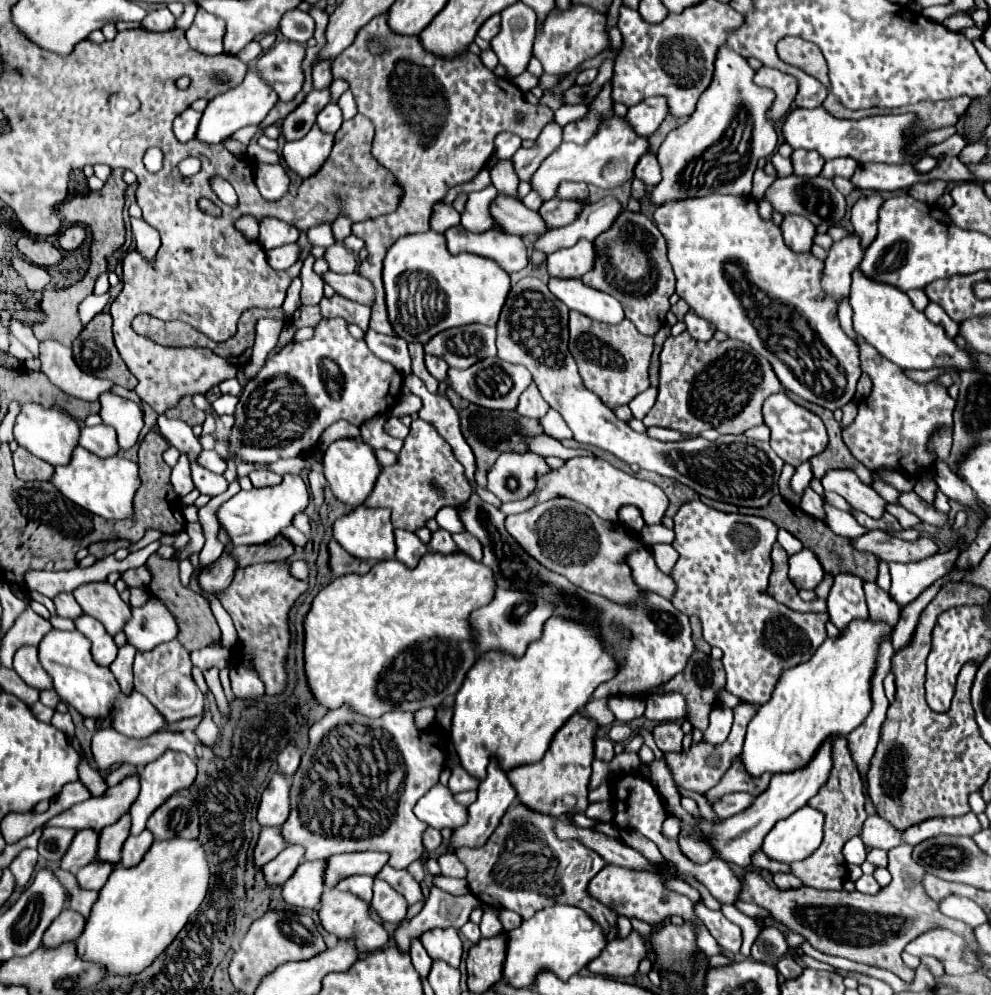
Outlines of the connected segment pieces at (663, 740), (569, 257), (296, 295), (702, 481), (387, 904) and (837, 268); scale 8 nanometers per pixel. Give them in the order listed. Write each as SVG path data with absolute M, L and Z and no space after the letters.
M664 722L664 724L658 724L654 730L654 740L656 740L656 746L662 750L662 752L680 752L682 750L682 738L684 738L684 732L680 728L678 722Z
M582 238L570 248L560 248L546 258L548 274L554 278L582 278L596 264L594 242Z
M292 282L288 288L286 300L282 304L282 314L286 320L290 320L292 314L300 308L300 288L302 288L302 282Z
M528 276L512 286L496 328L498 356L530 370L542 398L550 404L550 408L562 414L564 422L574 432L576 442L608 450L626 464L636 464L642 470L674 478L696 490L700 496L718 502L762 508L774 494L778 494L778 478L784 462L768 442L750 440L744 434L720 436L714 442L706 438L662 442L634 432L626 422L618 420L594 392L584 388L576 362L568 352L568 308L552 296L542 280Z
M376 880L374 882L374 898L372 898L372 908L378 912L378 916L382 918L382 922L400 922L406 918L408 912L408 902L402 898L402 894L398 894L396 890L392 890L386 882Z
M848 234L840 242L832 244L832 248L828 250L828 258L824 260L826 268L822 272L822 288L828 296L832 296L834 300L848 296L852 270L856 270L862 256L864 248L860 246L856 234Z

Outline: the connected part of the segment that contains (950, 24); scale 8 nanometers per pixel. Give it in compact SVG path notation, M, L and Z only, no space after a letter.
M963 12L962 14L951 16L944 20L944 26L946 26L946 28L954 28L954 30L963 30L974 24L969 12Z

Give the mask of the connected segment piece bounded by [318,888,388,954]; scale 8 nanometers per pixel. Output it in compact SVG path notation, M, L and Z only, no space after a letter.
M336 888L332 890L326 890L322 894L322 900L320 900L320 908L318 908L318 918L320 918L320 924L322 928L328 932L328 934L334 934L338 940L352 940L358 954L368 954L368 952L374 952L378 950L378 946L384 946L388 942L388 934L386 930L382 928L382 924L374 922L370 916L368 916L368 904L362 902L360 898L356 898L354 894L350 892L340 892Z

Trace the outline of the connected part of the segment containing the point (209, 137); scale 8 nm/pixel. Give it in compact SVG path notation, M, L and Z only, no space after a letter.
M250 66L242 84L208 102L196 132L196 140L204 144L220 144L224 138L228 138L230 134L234 134L244 126L260 126L276 102L278 102L278 94L270 86L266 86L264 80L258 76L258 70Z

